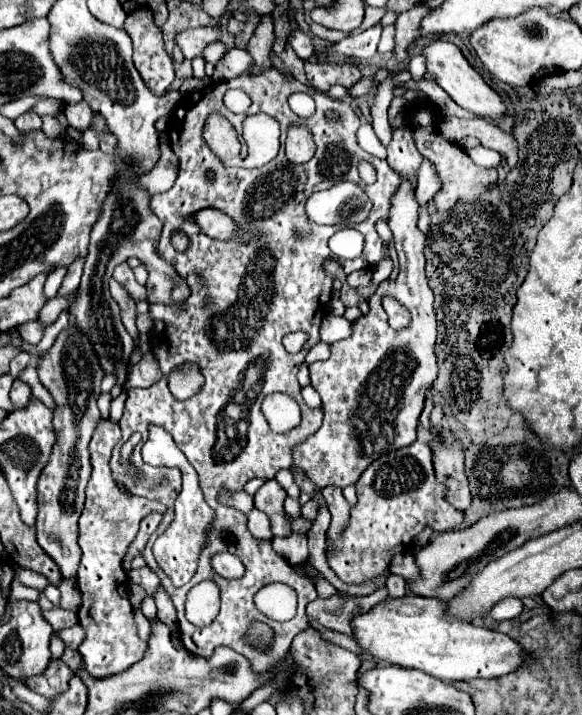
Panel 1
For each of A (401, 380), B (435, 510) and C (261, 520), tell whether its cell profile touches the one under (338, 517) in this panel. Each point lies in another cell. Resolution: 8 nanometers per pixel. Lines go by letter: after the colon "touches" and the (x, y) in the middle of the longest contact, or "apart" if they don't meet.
A: touches (331, 485)
B: touches (344, 528)
C: apart

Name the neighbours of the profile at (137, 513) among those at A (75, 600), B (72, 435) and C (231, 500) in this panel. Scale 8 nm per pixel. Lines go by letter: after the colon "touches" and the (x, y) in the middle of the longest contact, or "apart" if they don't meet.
A: touches (80, 591)
B: touches (84, 497)
C: apart

